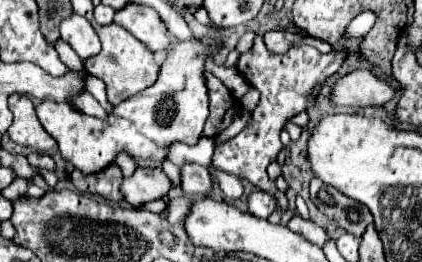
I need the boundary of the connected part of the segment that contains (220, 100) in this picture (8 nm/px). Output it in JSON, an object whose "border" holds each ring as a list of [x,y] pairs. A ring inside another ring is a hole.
{"border":[[[204,74],[204,78],[208,86],[208,98],[210,98],[210,116],[206,120],[202,136],[214,138],[216,134],[220,134],[232,124],[234,116],[240,112],[240,102],[214,74]]]}

